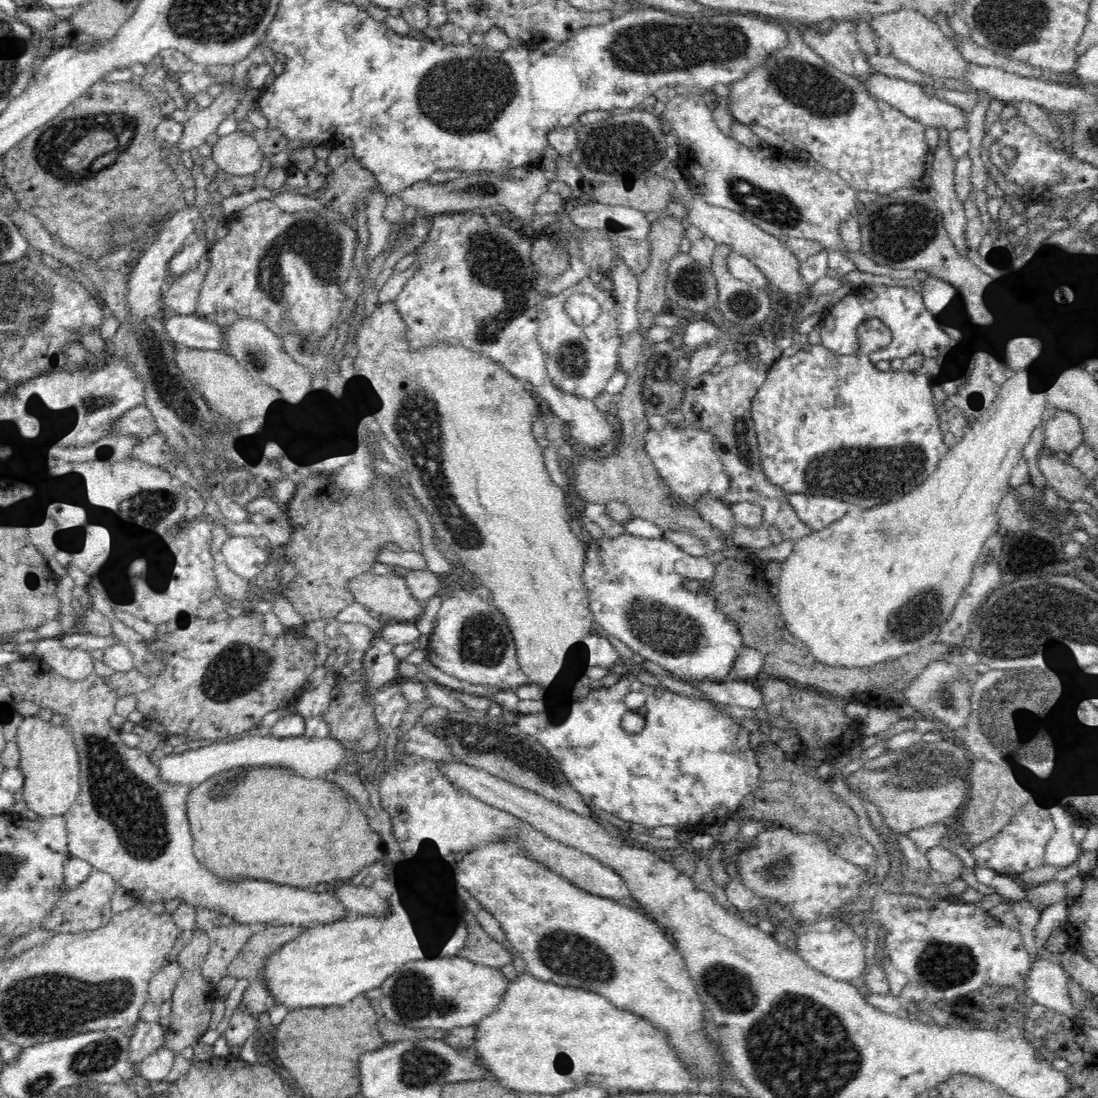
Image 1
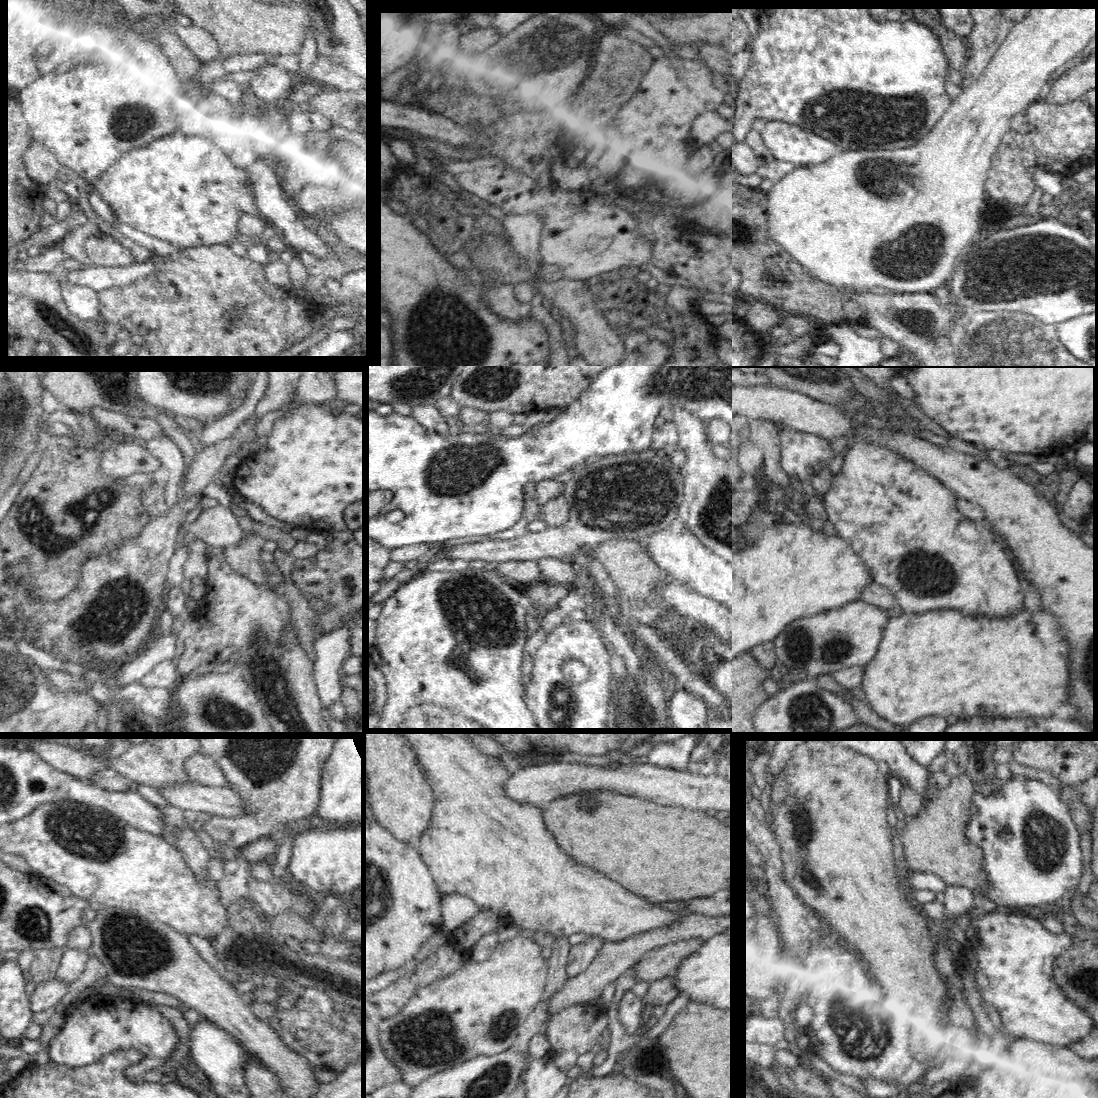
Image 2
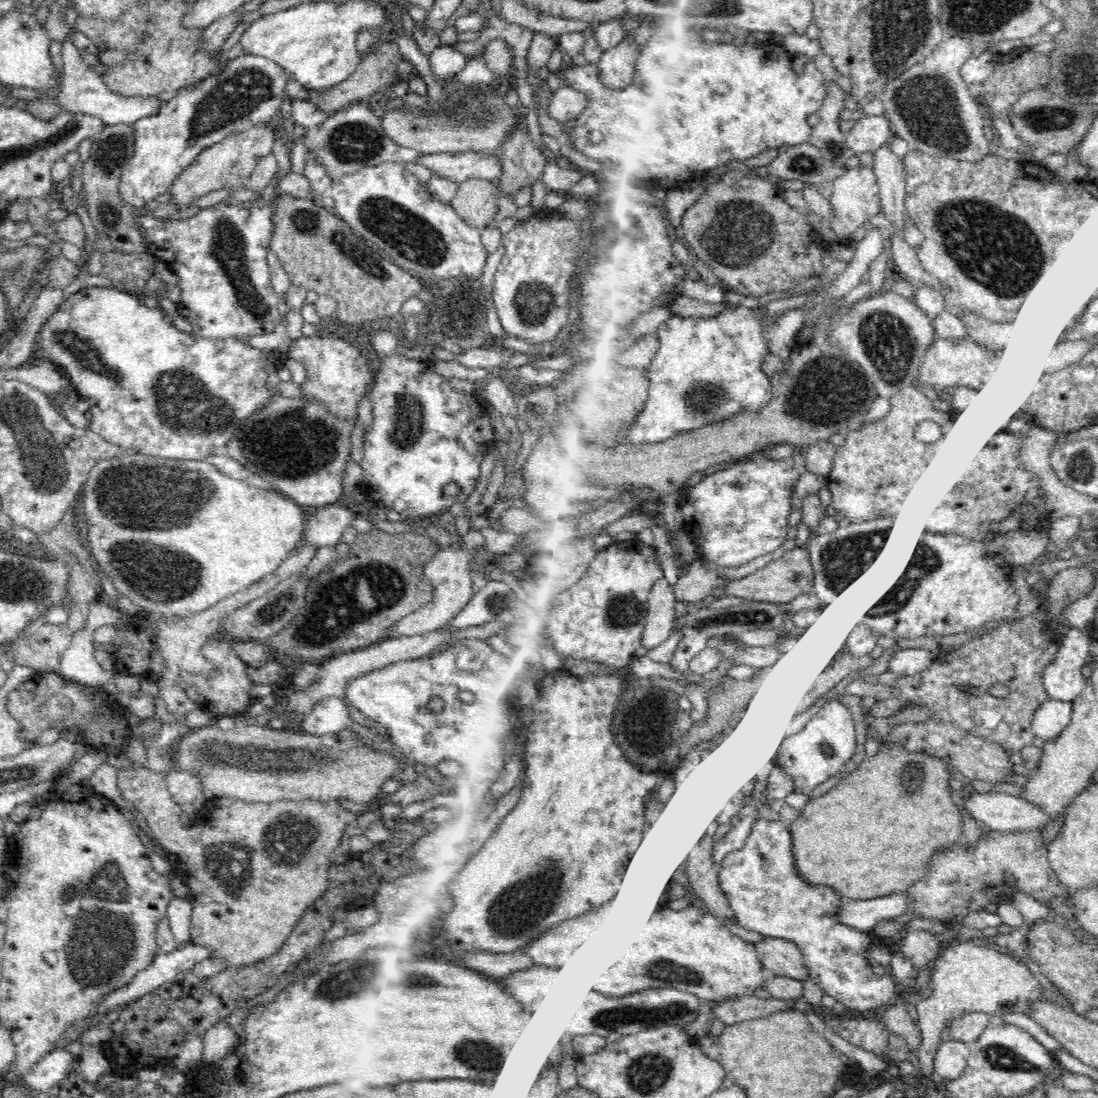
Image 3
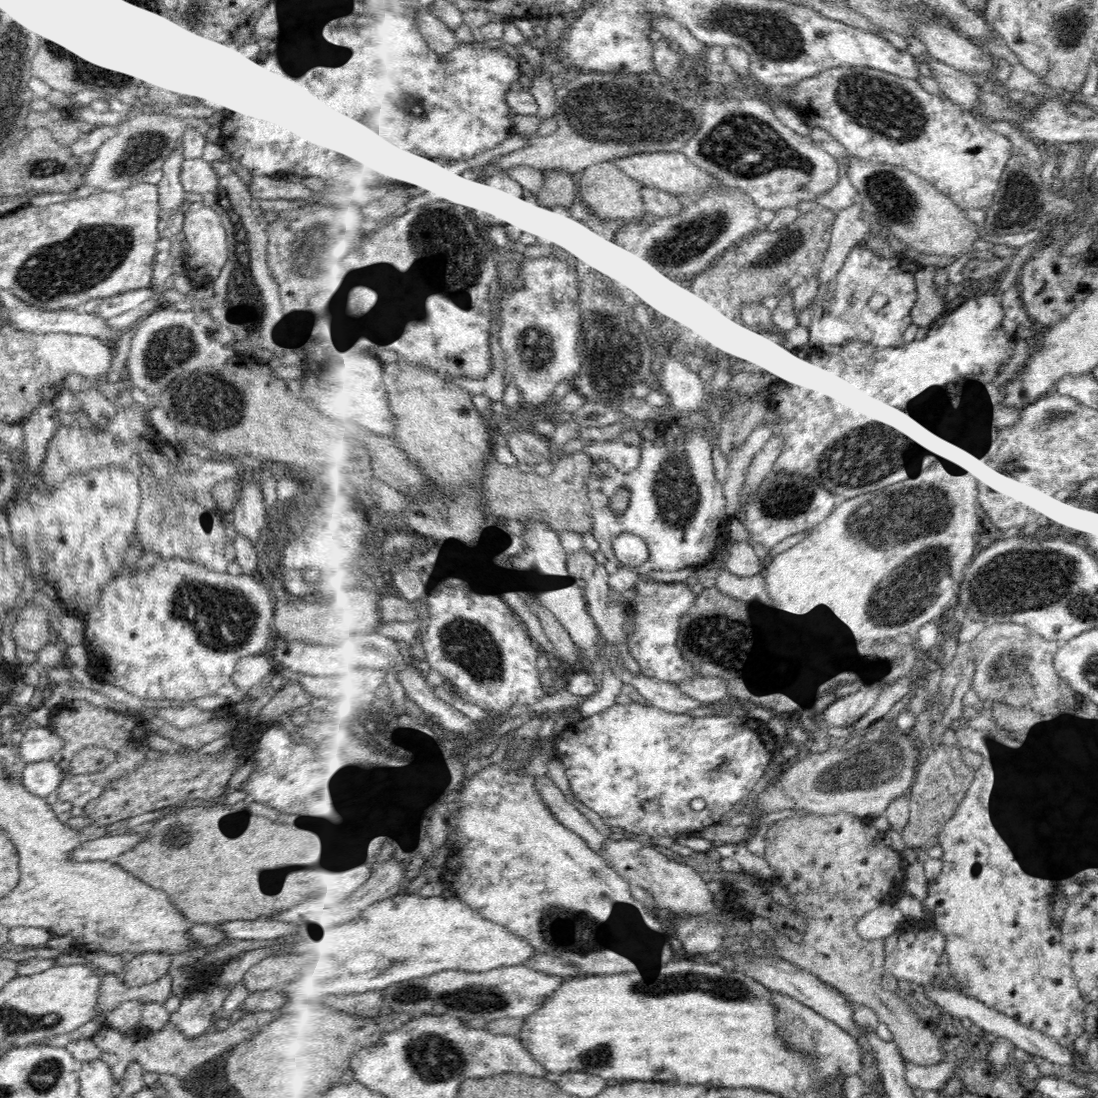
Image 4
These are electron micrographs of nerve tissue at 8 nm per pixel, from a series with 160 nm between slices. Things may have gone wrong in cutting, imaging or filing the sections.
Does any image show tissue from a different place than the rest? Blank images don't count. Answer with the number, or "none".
none

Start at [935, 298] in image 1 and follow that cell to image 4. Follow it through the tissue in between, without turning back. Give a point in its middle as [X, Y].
[871, 426]

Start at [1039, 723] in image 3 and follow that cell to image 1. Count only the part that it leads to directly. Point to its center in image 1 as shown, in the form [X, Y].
[73, 663]

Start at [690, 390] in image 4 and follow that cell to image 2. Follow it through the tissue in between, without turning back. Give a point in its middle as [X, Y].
[688, 713]

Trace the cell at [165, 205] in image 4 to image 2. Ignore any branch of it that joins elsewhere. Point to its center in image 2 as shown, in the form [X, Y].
[205, 465]

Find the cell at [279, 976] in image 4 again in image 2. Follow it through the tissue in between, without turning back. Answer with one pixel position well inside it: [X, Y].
[662, 962]

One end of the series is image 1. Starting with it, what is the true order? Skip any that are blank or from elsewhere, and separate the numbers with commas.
1, 2, 4, 3

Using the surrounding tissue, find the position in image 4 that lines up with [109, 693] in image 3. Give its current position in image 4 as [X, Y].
[954, 696]

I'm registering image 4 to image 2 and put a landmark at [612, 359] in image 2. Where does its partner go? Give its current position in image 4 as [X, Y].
[947, 1084]

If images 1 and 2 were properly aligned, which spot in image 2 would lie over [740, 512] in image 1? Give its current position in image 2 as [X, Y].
[1090, 886]

